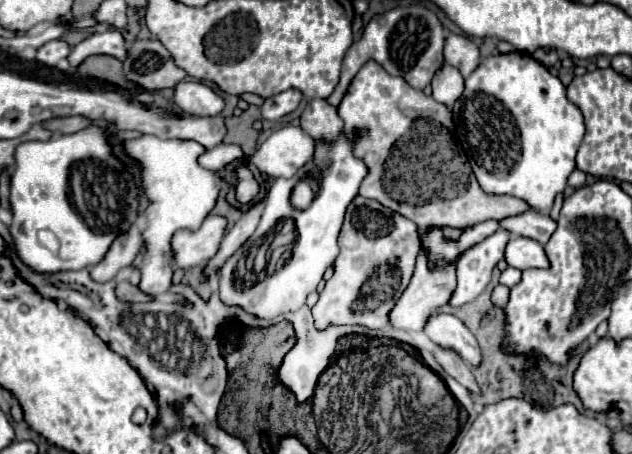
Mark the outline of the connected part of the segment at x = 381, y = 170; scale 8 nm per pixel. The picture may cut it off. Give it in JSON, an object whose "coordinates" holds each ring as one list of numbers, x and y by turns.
{"coordinates":[[369,60,351,80,339,104,339,116,345,122,347,134,363,130,363,136,355,142,355,154,365,160,369,176,363,180,359,194,413,220,419,228,463,228,531,210,519,198,483,192,469,162,465,162,453,146,453,138,447,130,453,126,447,106,439,102,435,106,435,100,423,90,411,88,401,76,387,74,383,66,373,60]]}

